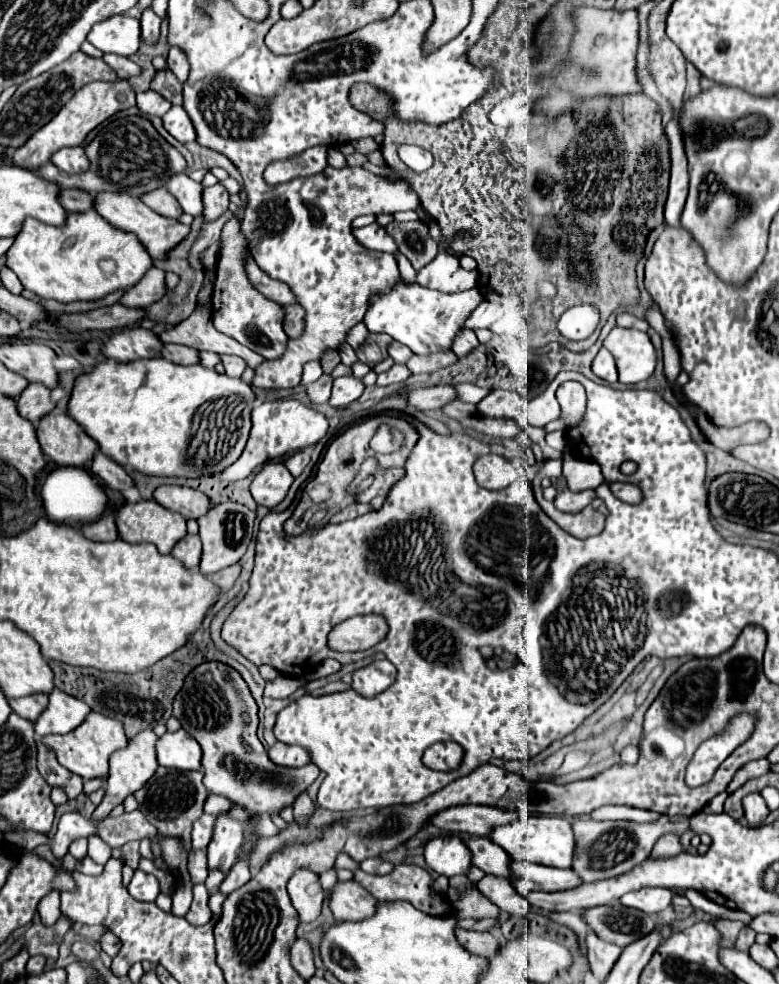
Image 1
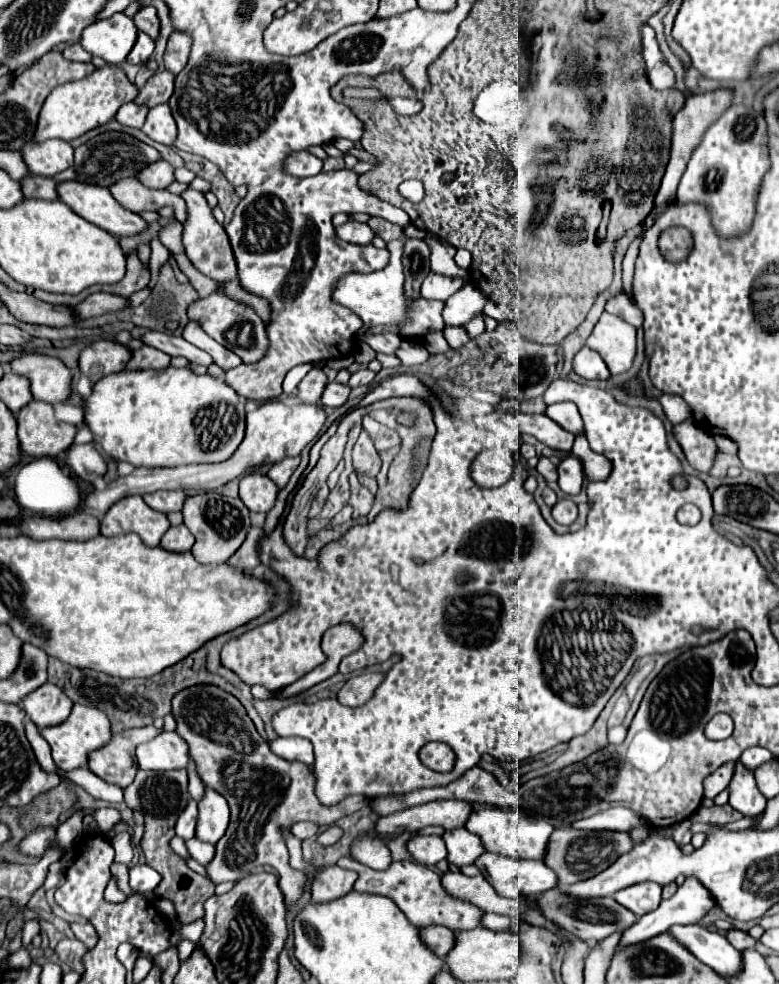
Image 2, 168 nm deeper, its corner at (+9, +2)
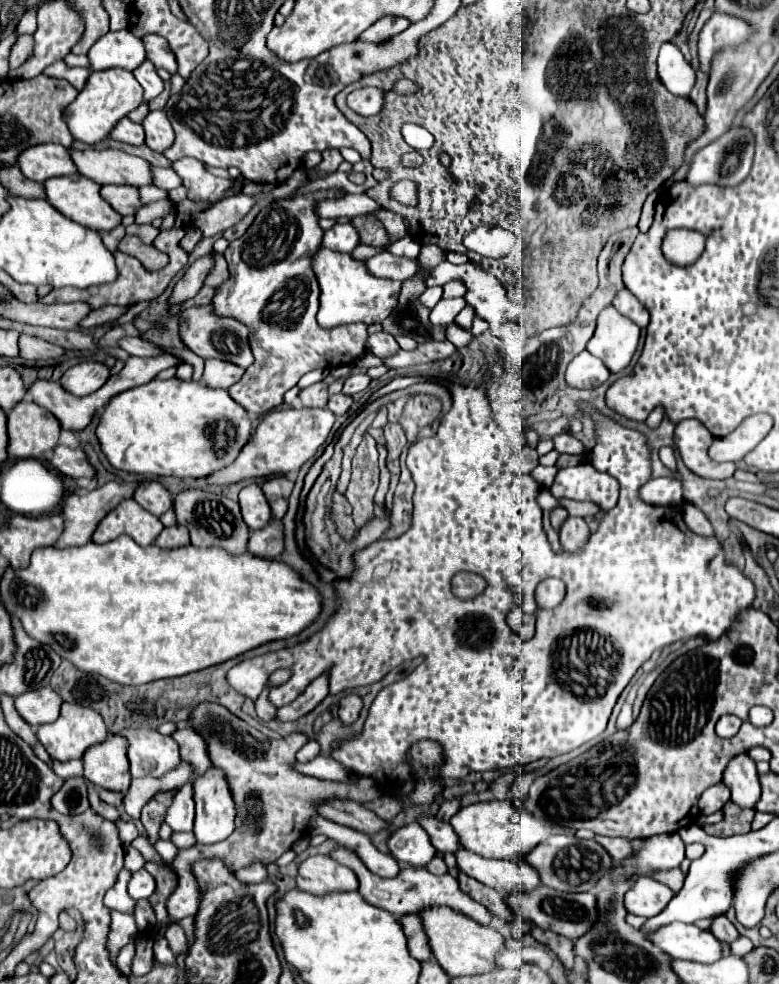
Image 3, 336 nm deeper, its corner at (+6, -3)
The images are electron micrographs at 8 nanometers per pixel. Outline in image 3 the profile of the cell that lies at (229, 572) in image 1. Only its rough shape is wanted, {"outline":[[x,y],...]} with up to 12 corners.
{"outline":[[272,518],[248,538],[248,552],[280,558],[284,552],[282,520]]}

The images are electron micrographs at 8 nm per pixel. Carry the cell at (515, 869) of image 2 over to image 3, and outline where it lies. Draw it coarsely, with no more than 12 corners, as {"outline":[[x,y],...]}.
{"outline":[[468,850],[460,872],[510,894],[540,884],[526,862],[488,860]]}

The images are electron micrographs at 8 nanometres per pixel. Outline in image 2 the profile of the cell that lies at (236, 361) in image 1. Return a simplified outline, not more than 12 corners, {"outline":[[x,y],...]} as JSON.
{"outline":[[147,331],[141,341],[171,357],[183,355],[197,365],[213,365],[209,353],[183,337]]}

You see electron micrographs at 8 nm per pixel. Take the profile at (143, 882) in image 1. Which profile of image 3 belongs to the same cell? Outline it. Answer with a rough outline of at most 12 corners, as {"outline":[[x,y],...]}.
{"outline":[[142,868],[132,874],[128,894],[134,900],[148,898],[154,878]]}

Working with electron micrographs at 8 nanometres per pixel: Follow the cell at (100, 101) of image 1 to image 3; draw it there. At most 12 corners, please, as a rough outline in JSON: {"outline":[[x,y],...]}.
{"outline":[[124,68],[92,72],[64,112],[72,136],[104,140],[142,104]]}

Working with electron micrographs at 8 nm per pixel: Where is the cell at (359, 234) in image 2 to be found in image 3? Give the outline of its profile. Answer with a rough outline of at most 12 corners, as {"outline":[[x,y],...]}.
{"outline":[[334,224],[322,244],[352,252],[360,240],[352,224]]}

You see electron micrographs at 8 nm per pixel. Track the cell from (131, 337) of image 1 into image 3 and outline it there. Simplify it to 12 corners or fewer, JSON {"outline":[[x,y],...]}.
{"outline":[[100,362],[68,368],[60,386],[74,396],[96,392],[110,376]]}

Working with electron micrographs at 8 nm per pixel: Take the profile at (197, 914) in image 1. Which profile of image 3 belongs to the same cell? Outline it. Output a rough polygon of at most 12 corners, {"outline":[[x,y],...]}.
{"outline":[[166,938],[154,942],[154,956],[162,964],[176,964]]}

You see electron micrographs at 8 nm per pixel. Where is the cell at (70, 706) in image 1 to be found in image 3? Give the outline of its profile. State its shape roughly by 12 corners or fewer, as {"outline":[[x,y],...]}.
{"outline":[[50,686],[14,698],[30,726],[54,722],[62,698]]}

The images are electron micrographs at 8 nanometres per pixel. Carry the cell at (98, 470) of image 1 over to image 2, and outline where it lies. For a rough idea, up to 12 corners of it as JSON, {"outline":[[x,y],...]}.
{"outline":[[73,445],[65,461],[79,479],[103,477],[107,465],[99,449]]}

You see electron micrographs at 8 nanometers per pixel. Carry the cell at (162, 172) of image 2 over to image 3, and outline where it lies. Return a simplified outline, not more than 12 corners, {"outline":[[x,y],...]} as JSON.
{"outline":[[70,150],[96,184],[152,184],[150,164],[120,150]]}

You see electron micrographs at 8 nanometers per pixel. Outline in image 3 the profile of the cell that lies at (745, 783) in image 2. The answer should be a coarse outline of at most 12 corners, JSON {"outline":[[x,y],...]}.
{"outline":[[734,756],[722,774],[732,802],[754,808],[760,798],[756,764]]}

